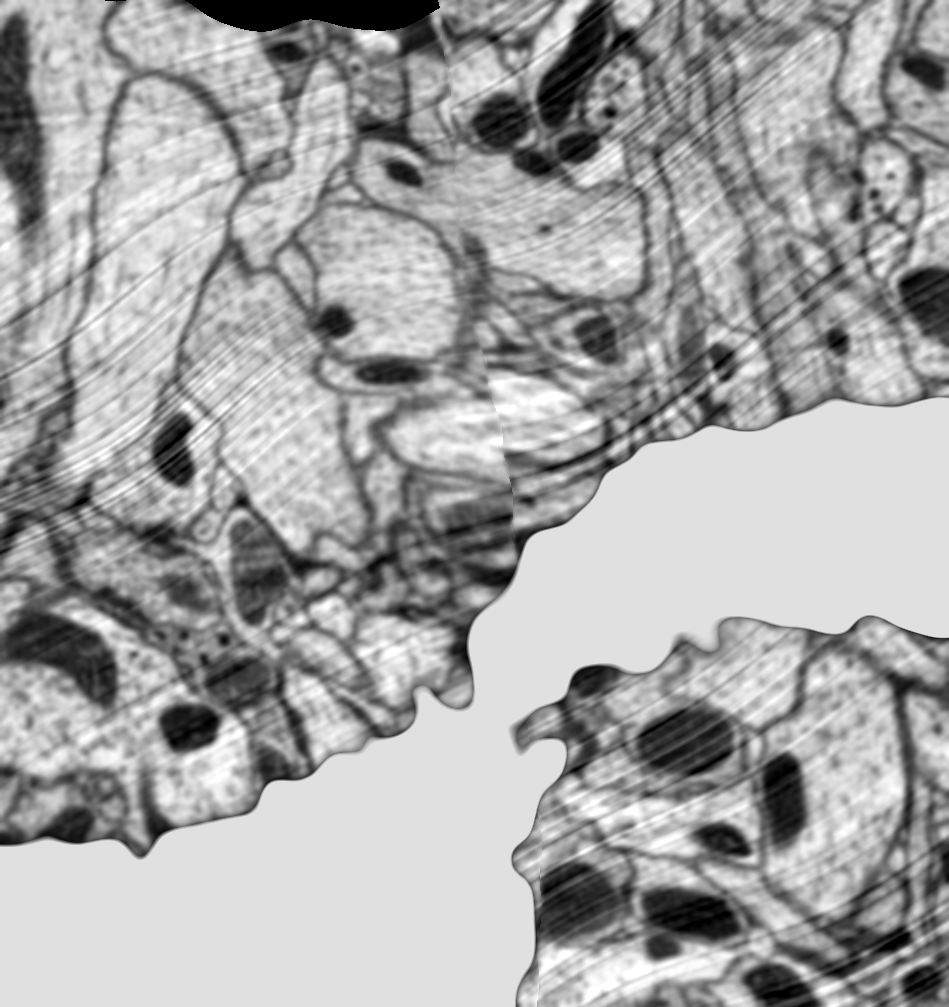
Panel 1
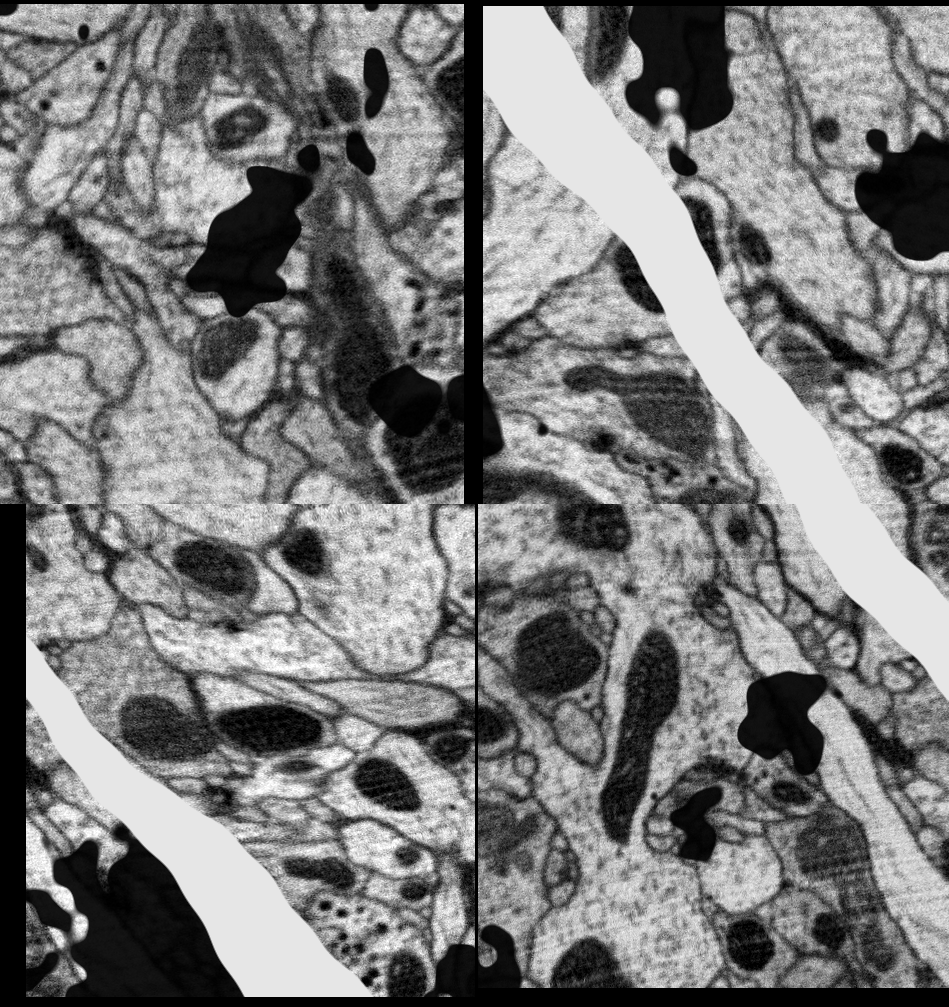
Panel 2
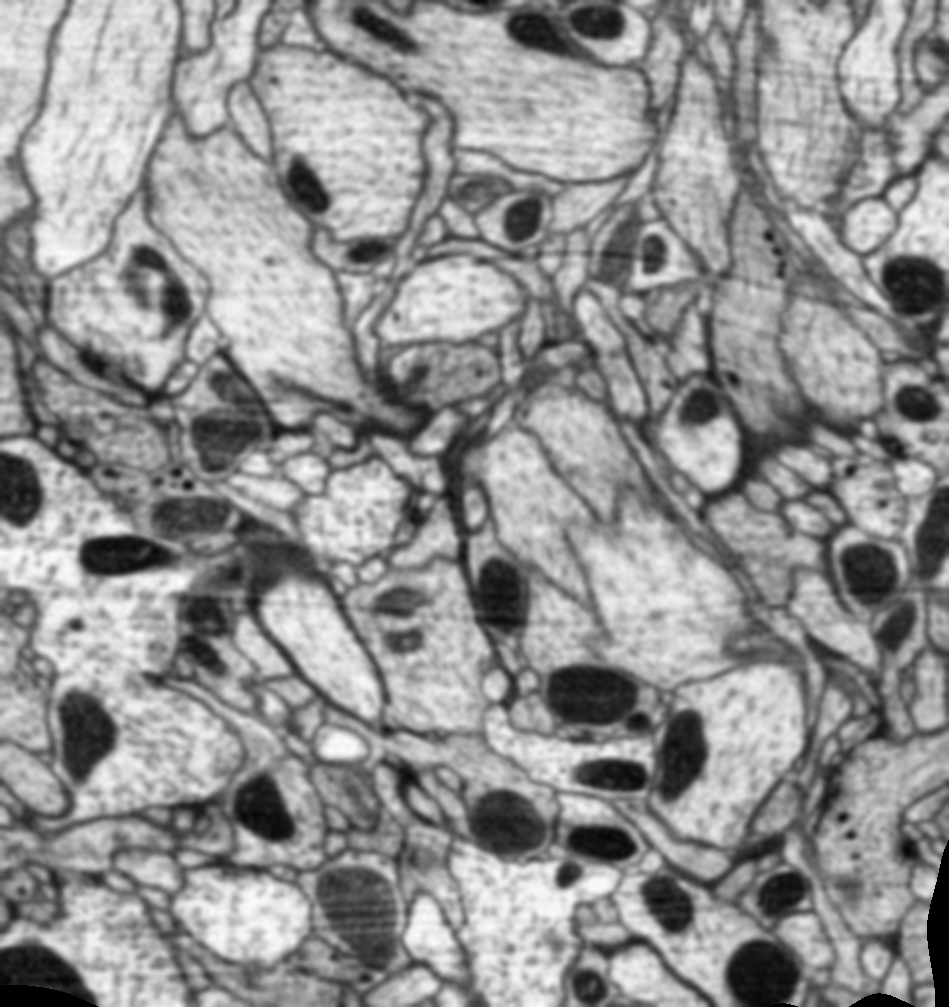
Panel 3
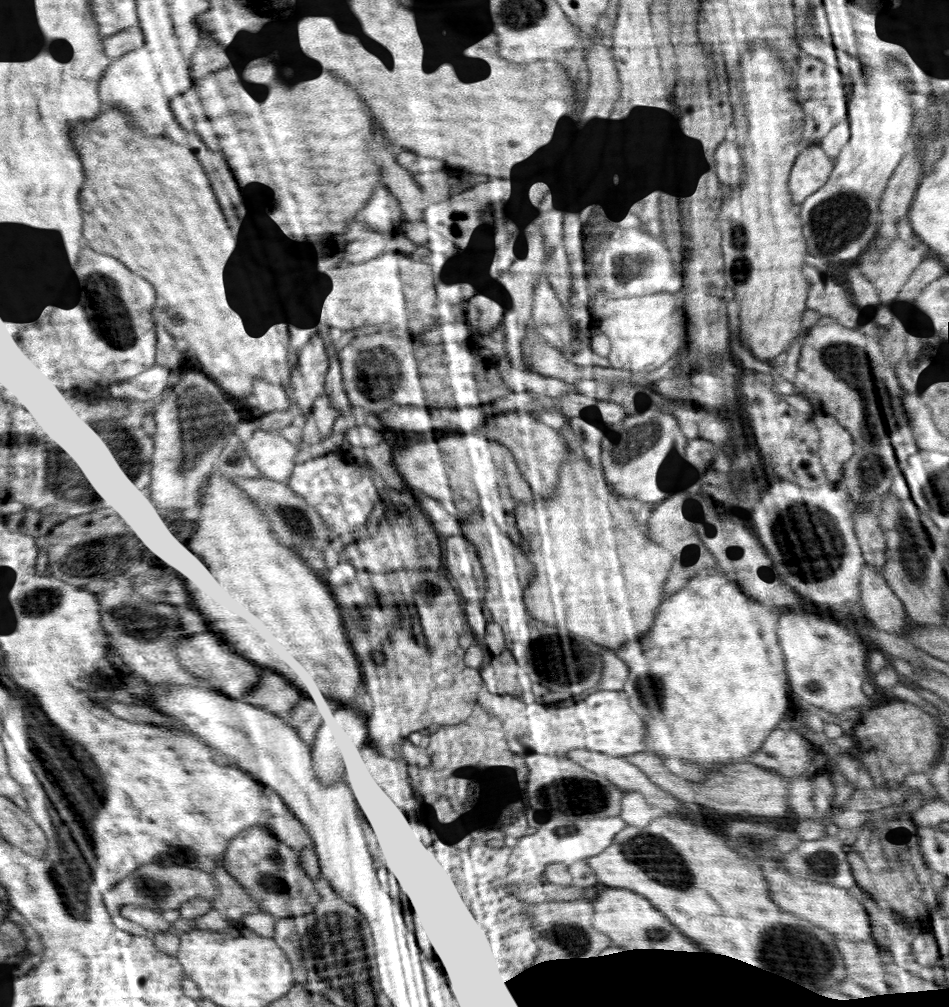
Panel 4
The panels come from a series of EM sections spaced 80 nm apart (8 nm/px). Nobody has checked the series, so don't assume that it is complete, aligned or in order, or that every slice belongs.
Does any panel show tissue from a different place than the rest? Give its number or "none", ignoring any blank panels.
none

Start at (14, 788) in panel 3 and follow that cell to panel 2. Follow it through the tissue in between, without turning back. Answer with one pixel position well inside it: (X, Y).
(575, 730)

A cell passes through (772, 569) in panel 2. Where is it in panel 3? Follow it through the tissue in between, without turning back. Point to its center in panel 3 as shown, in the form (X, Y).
(274, 662)

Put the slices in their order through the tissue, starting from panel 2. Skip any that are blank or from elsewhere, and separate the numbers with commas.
2, 4, 1, 3

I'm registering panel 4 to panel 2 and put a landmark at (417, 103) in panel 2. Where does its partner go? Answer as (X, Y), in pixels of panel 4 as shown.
(792, 235)

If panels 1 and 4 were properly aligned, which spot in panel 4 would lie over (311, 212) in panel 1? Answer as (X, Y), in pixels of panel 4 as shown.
(188, 82)

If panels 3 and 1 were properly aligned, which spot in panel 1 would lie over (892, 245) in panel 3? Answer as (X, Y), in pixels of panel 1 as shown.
(911, 268)

